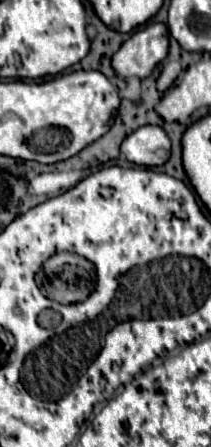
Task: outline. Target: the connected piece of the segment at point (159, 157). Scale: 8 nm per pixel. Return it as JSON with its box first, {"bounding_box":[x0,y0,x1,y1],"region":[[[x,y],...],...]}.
{"bounding_box":[121,126,171,166],"region":[[[141,126],[133,134],[129,134],[123,144],[121,152],[125,158],[139,166],[161,166],[169,160],[171,154],[171,140],[161,126]]]}

